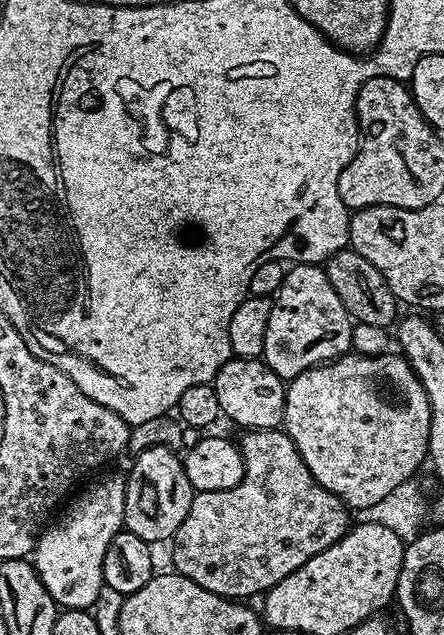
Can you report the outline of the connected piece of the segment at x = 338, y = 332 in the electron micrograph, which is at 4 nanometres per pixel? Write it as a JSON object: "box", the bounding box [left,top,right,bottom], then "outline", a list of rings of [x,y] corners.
{"box":[263,264,354,379],"outline":[[[294,264],[284,274],[282,285],[272,298],[272,303],[271,319],[267,319],[263,360],[271,367],[271,371],[275,371],[275,375],[279,375],[282,379],[292,379],[303,371],[315,368],[316,365],[324,365],[346,356],[352,350],[351,331],[354,322],[343,307],[339,295],[335,295],[335,287],[331,287],[331,279],[327,279],[321,265]]]}

